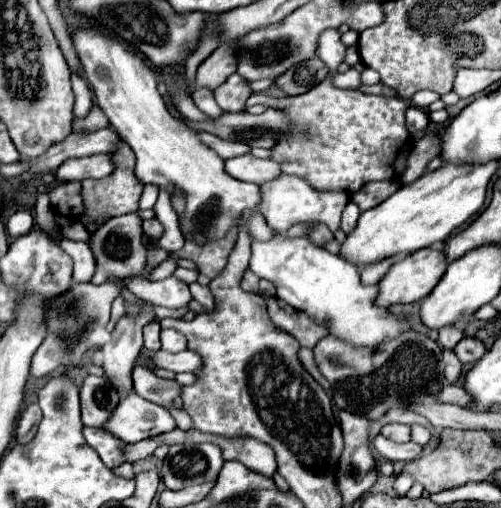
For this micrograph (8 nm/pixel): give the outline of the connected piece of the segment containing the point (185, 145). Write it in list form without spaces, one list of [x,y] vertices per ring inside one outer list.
[[[94,25],[81,28],[73,36],[77,56],[85,68],[85,78],[93,90],[97,90],[97,104],[107,114],[121,140],[131,146],[137,156],[137,178],[147,184],[169,186],[171,194],[183,194],[187,210],[181,216],[181,228],[191,232],[199,244],[219,240],[227,234],[229,226],[239,224],[239,216],[245,208],[253,210],[249,222],[249,234],[255,240],[269,240],[275,230],[269,228],[263,216],[257,212],[259,186],[239,182],[223,168],[225,160],[219,160],[211,148],[207,148],[195,130],[181,120],[173,118],[157,92],[157,72],[145,58],[121,42],[105,38]]]

